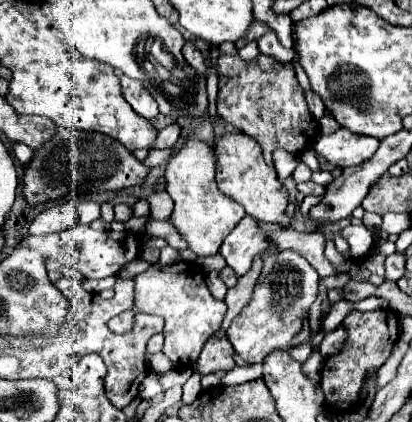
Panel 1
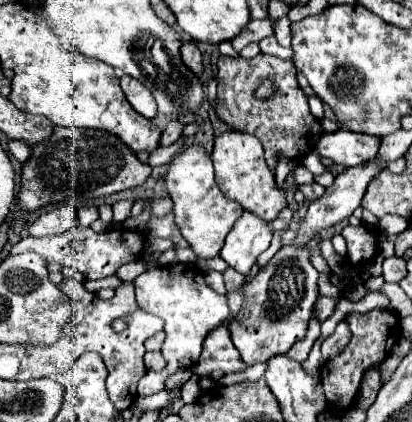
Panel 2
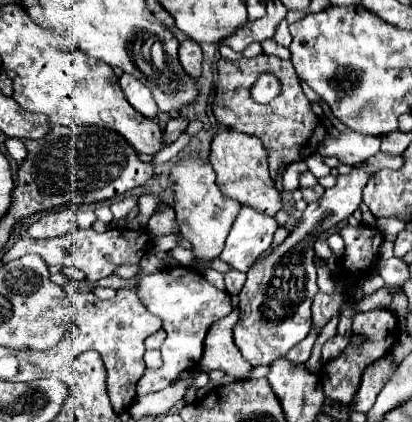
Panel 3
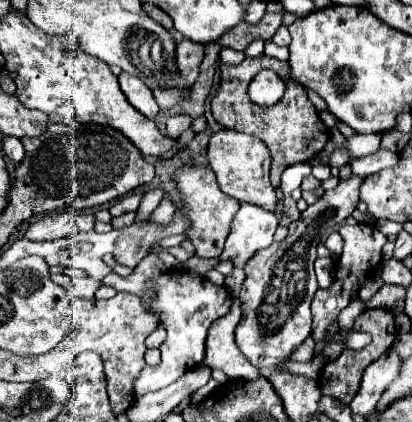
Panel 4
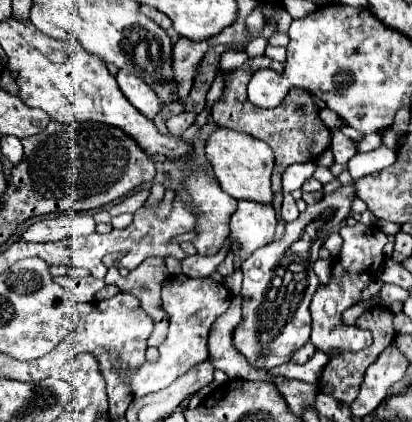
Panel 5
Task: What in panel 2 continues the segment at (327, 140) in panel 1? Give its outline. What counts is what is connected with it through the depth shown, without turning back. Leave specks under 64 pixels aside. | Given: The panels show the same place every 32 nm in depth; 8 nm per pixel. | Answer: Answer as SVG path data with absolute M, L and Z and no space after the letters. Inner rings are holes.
M340 128L332 134L320 136L316 144L316 152L322 158L334 160L334 164L342 166L358 166L368 162L370 158L376 156L380 146L380 138L368 136L368 134L358 134L350 132L346 128Z

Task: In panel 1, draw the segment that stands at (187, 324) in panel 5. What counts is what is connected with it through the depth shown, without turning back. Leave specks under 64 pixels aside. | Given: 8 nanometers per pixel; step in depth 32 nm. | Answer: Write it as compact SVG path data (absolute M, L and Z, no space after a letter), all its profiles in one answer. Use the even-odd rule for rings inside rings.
M176 262L170 266L152 264L146 272L138 274L134 282L134 307L112 318L108 322L109 329L116 334L124 334L133 328L138 312L158 314L166 320L164 354L176 366L192 366L198 360L206 340L220 328L226 314L226 302L212 298L210 290L206 288L204 274L194 262ZM150 372L138 387L139 396L142 399L152 398L163 391L159 381L159 376Z

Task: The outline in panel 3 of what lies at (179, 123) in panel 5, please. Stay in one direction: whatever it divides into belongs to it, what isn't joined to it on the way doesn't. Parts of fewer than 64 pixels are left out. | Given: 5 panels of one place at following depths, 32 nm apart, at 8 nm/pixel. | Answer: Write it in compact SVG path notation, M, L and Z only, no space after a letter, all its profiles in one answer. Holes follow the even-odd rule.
M172 118L172 120L168 120L168 126L164 130L166 144L172 144L186 130L186 126L188 126L188 122L184 118Z

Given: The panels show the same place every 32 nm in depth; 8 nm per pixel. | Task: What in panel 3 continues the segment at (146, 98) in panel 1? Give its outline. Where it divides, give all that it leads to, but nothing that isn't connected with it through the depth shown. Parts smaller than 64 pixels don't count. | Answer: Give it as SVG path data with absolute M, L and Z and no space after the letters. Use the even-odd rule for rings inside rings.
M122 74L120 76L120 86L128 98L128 102L146 118L154 118L158 114L158 106L152 98L152 92L140 82L136 80L134 76L128 76L128 74Z

